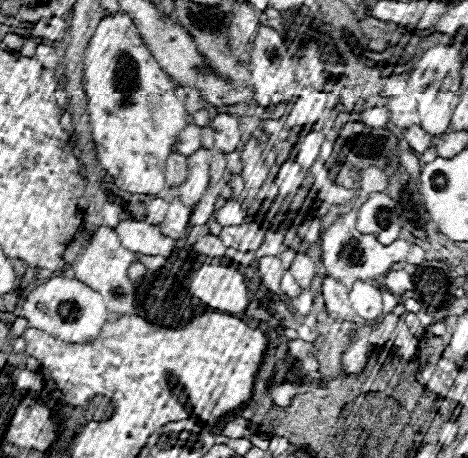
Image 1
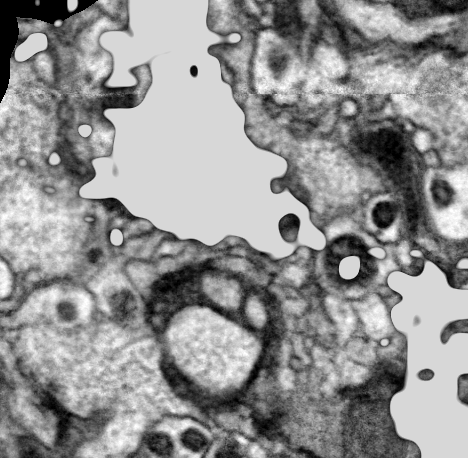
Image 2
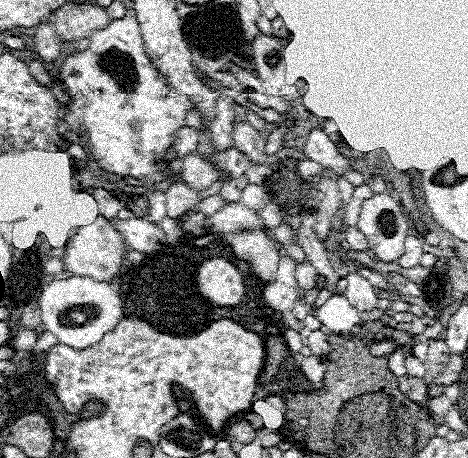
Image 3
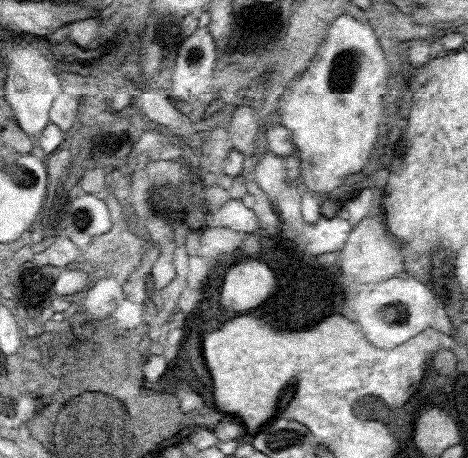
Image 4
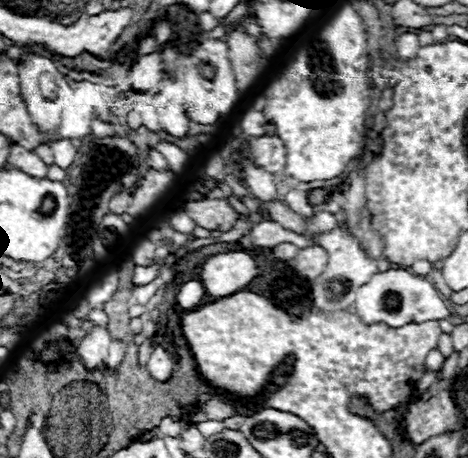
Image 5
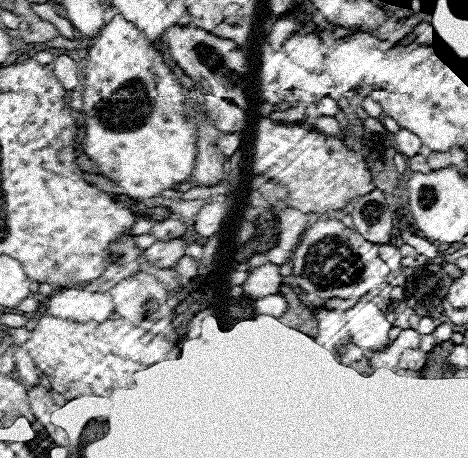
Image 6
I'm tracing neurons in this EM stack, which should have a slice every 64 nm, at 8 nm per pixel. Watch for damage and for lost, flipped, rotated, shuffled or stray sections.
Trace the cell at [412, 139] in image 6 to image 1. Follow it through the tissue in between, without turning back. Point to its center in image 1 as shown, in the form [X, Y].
[419, 140]

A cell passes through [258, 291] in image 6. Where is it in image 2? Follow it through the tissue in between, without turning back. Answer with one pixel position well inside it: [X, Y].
[297, 275]

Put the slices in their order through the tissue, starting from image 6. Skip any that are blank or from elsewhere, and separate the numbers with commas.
6, 2, 5, 1, 4, 3

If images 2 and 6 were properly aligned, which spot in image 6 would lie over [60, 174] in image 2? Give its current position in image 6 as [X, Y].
[75, 175]

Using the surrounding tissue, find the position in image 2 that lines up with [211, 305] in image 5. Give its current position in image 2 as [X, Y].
[237, 322]

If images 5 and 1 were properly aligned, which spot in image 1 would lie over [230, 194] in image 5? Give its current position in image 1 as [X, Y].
[216, 213]

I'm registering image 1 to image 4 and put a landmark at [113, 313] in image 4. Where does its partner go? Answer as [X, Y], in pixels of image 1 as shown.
[354, 313]

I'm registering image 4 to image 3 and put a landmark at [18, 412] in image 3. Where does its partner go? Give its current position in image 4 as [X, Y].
[449, 412]

